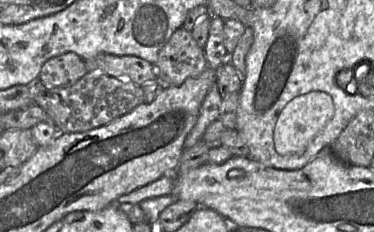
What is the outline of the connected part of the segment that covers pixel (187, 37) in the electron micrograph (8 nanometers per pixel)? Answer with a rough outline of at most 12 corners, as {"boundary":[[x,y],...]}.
{"boundary":[[180,27],[154,66],[164,85],[180,86],[208,67],[204,48]]}

